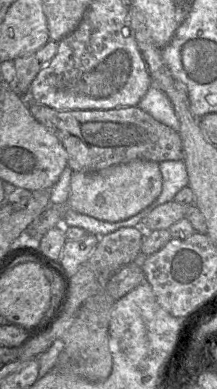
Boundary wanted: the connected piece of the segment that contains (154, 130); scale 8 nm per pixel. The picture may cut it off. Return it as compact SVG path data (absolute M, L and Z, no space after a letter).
M28 98L28 107L33 117L61 141L73 172L97 172L133 160L160 163L184 158L179 132L138 106L110 110L57 110Z

